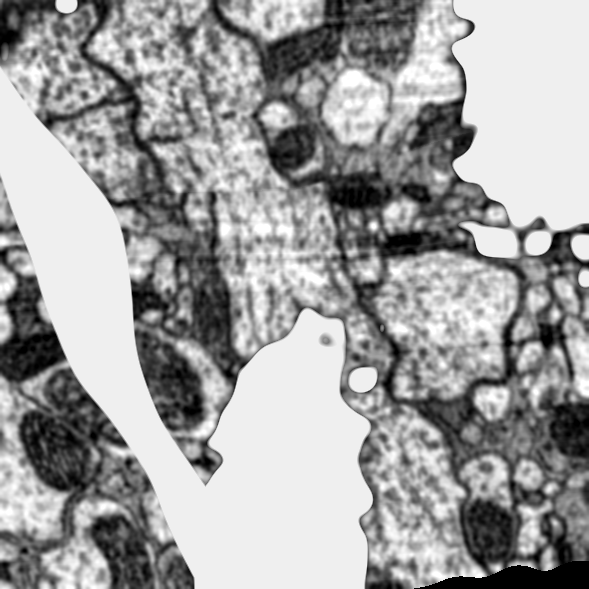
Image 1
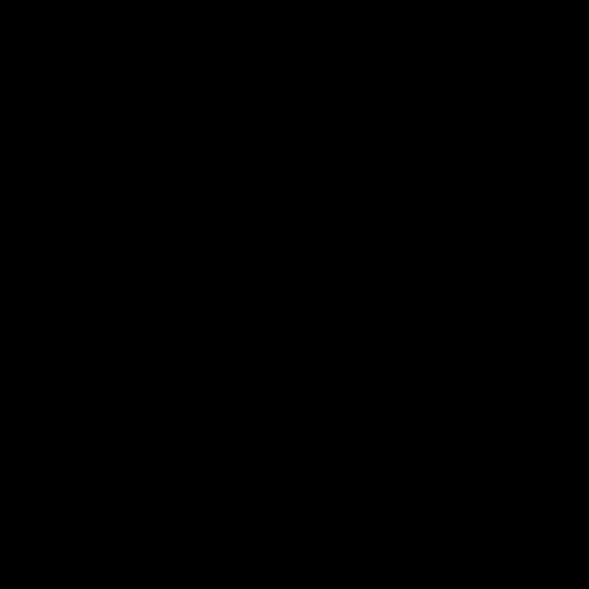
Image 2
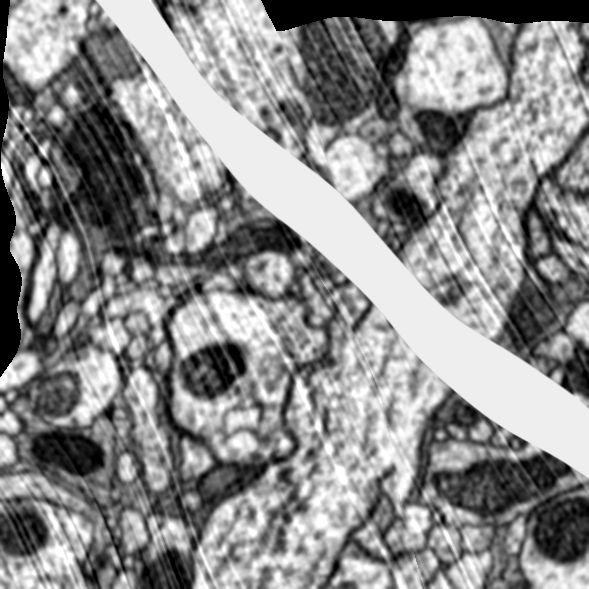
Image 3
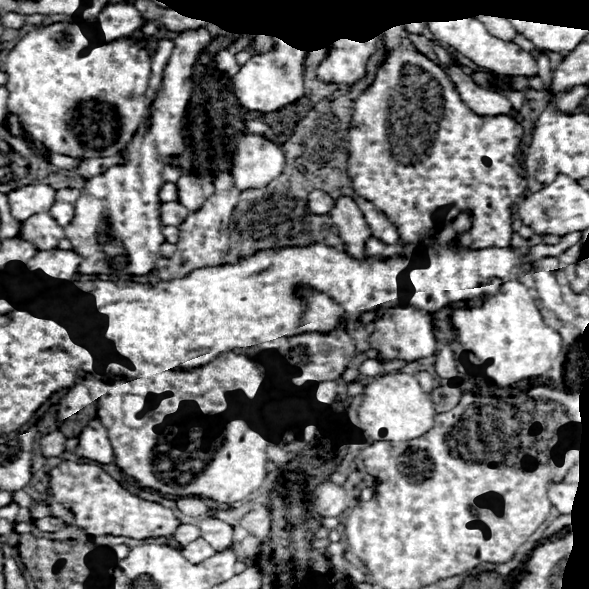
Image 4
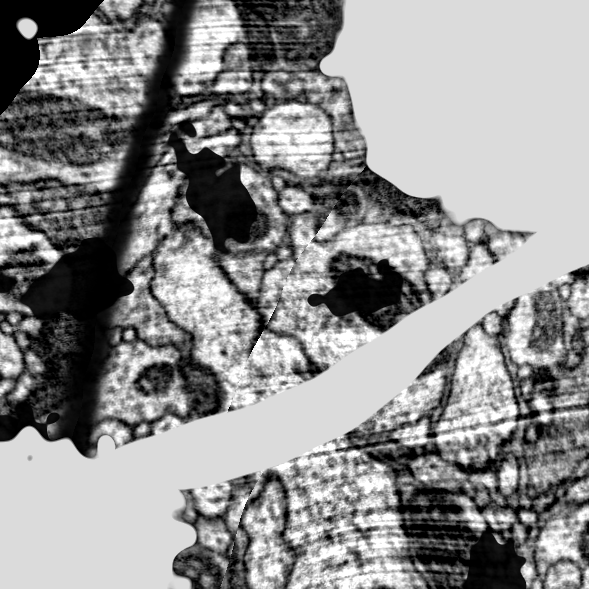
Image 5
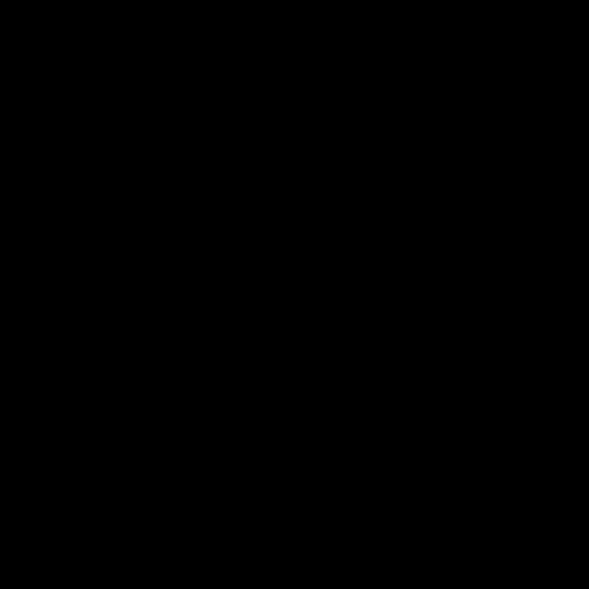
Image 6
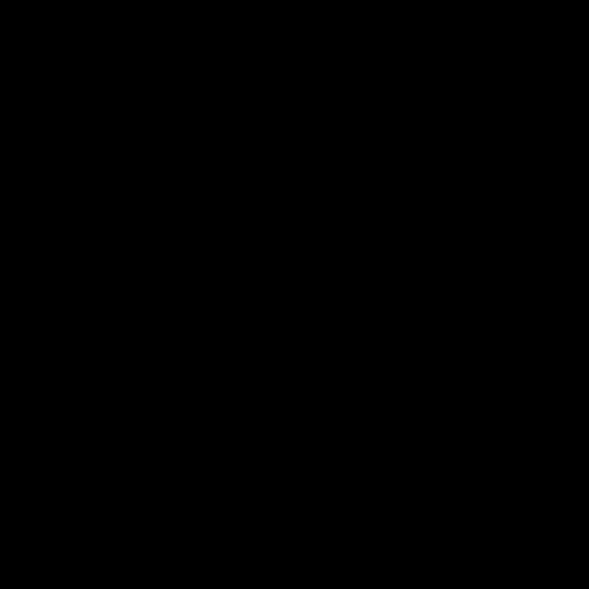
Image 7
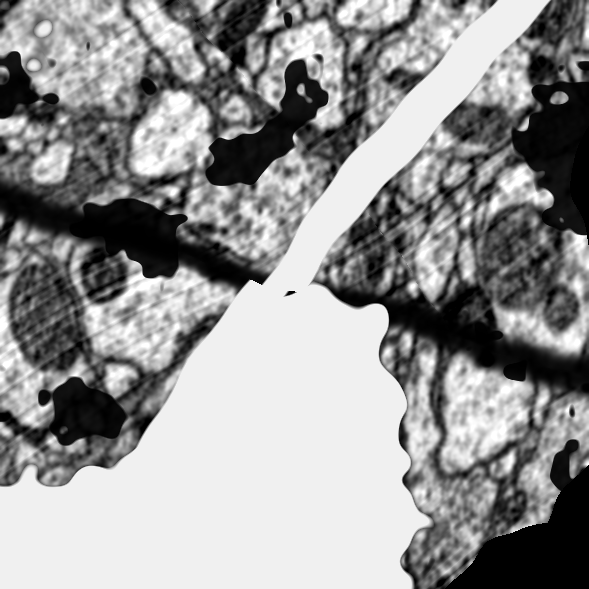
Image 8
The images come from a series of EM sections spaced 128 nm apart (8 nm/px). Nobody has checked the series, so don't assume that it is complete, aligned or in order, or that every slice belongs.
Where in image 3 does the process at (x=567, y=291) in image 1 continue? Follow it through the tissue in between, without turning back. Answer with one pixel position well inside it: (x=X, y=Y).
(x=137, y=323)

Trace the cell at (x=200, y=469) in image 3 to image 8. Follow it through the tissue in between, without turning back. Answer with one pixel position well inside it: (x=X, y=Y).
(x=119, y=379)

